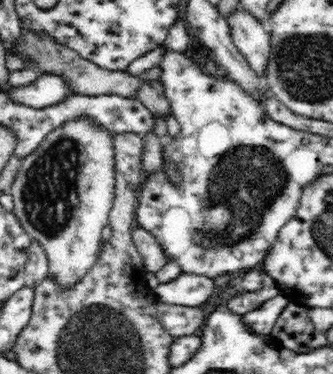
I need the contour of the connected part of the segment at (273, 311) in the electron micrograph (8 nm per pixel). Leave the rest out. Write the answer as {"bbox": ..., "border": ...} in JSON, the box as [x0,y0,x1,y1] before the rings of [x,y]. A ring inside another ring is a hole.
{"bbox":[241,294,289,337],"border":[[[282,294],[261,304],[256,310],[241,315],[242,322],[256,334],[269,337],[274,323],[280,313],[286,308],[289,300]]]}

